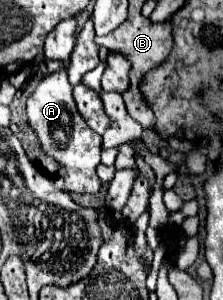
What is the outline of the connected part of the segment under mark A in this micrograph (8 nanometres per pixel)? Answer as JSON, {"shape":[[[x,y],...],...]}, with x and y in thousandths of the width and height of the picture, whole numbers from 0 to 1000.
{"shape":[[[256,237],[256,243],[229,243],[229,250],[193,257],[175,290],[157,297],[157,310],[121,330],[121,397],[130,397],[130,417],[157,437],[166,463],[175,463],[184,503],[211,523],[229,523],[229,530],[247,530],[265,543],[274,563],[265,563],[256,583],[291,603],[291,637],[300,643],[345,643],[345,650],[426,650],[453,630],[453,610],[444,610],[444,597],[426,583],[426,557],[453,537],[453,450],[426,443],[372,403],[372,390],[345,377],[345,357],[336,357],[318,303],[327,303],[327,290],[300,270],[300,237]]]}

